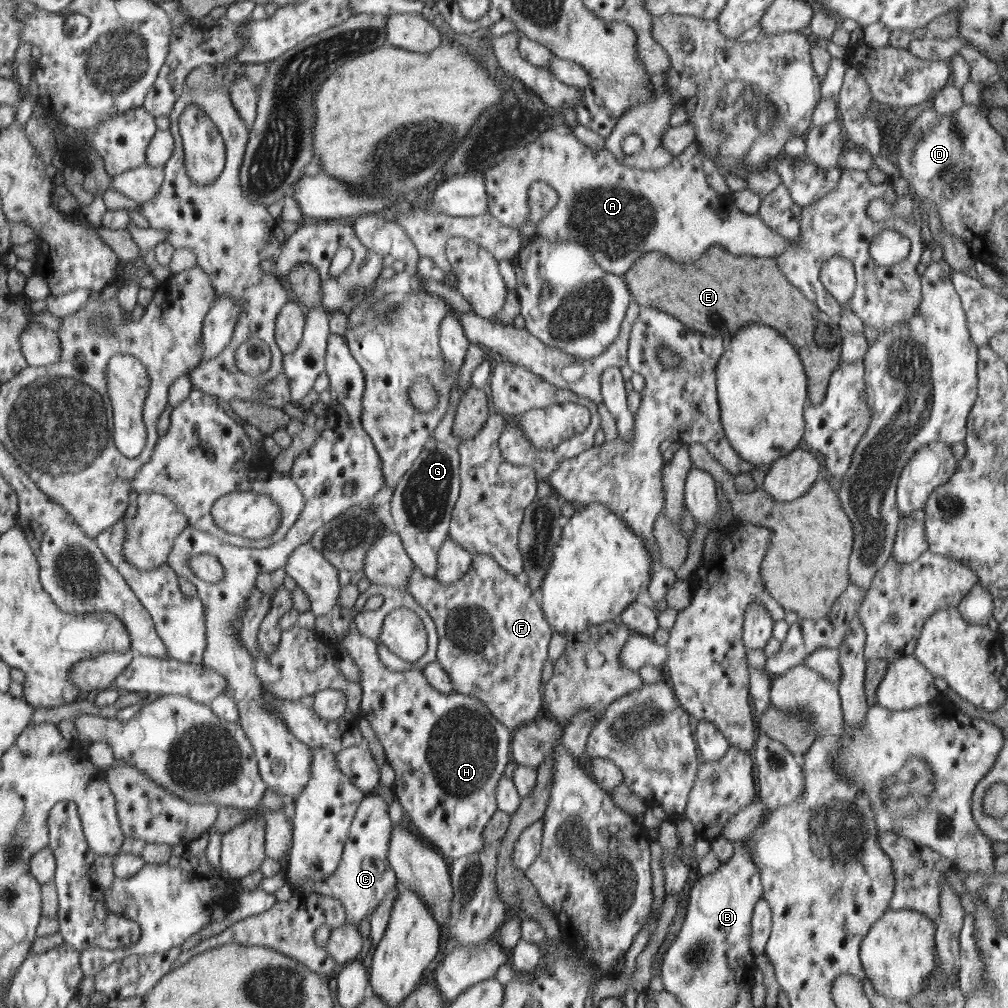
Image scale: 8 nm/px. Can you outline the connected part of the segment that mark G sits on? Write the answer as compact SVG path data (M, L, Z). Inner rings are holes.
M432 435L427 444L424 444L423 451L420 452L419 458L416 459L414 463L412 463L410 470L408 470L407 474L404 475L395 486L394 494L392 494L390 502L390 513L392 517L391 527L396 533L399 533L399 536L402 538L404 548L406 549L408 556L411 557L411 559L414 561L415 566L420 569L423 574L426 574L426 576L434 578L434 576L436 576L439 572L439 550L450 535L450 525L451 521L454 519L455 504L459 500L459 491L459 451L452 448L452 446L449 446L445 442L437 441L435 436Z

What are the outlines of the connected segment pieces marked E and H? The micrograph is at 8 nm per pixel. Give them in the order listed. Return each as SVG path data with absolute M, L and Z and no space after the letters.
M720 245L708 248L708 251L696 261L680 263L663 256L662 253L650 252L641 257L635 267L622 276L627 282L632 297L640 307L652 307L670 314L687 325L688 329L699 329L708 336L736 336L740 328L748 324L766 324L778 329L791 342L807 377L807 395L809 405L819 405L824 401L827 387L841 360L841 342L844 332L838 320L816 308L797 291L781 272L776 258L733 255L728 248Z
M353 623L349 628L348 635L340 638L338 645L354 659L354 663L356 663L356 665L360 667L360 671L362 671L360 684L362 684L363 689L361 703L363 715L368 719L375 735L380 740L385 751L387 762L390 763L390 766L394 769L394 772L396 772L396 781L393 784L392 790L394 796L401 804L405 821L412 824L412 828L416 828L416 832L422 834L424 840L429 840L430 843L436 844L436 848L450 861L461 858L462 856L470 856L476 852L482 852L483 848L487 846L484 840L482 840L482 833L488 821L492 818L492 814L496 812L496 786L499 786L502 774L504 774L504 770L506 770L506 764L510 762L510 732L508 732L507 726L496 720L496 717L493 716L490 709L482 700L478 700L476 697L466 696L464 693L458 693L456 690L448 694L441 693L439 689L435 689L432 687L427 677L424 676L423 671L417 666L398 672L394 667L384 665L383 661L379 658L378 643L371 637L365 637Z

